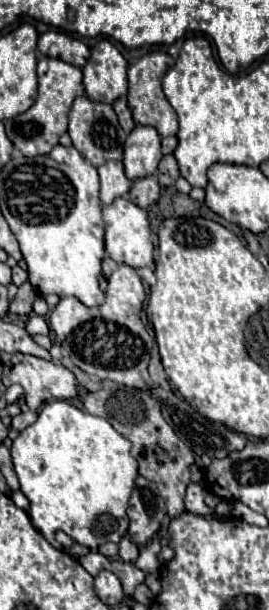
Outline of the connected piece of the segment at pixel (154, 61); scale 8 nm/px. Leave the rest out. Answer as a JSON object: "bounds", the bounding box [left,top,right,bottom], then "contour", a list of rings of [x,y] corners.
{"bounds":[128,51,178,136],"contour":[[[161,51],[150,52],[130,63],[128,67],[128,106],[132,110],[132,116],[138,124],[154,126],[160,136],[172,136],[178,132],[176,112],[170,106],[170,102],[166,100],[162,86],[160,86],[166,70],[168,70],[167,54]]]}

